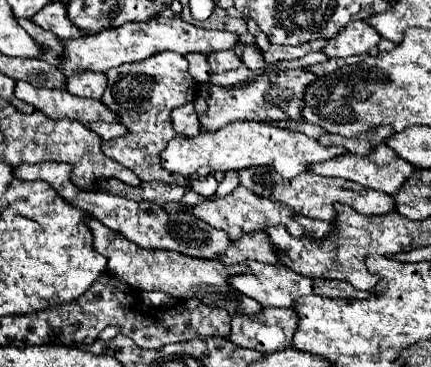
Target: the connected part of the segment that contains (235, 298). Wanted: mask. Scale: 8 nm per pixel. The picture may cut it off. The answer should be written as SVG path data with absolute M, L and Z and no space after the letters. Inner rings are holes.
M97 219L89 221L89 227L95 237L95 247L101 255L107 257L107 267L113 275L129 283L131 287L139 291L163 291L173 295L175 299L199 299L207 307L215 309L225 309L229 315L259 315L261 313L261 303L255 299L235 291L229 283L231 277L239 273L247 273L247 265L237 265L237 267L225 267L221 261L211 261L211 259L193 259L189 255L177 255L173 251L149 251L143 247L137 247L133 241L125 239L121 233L111 231Z

